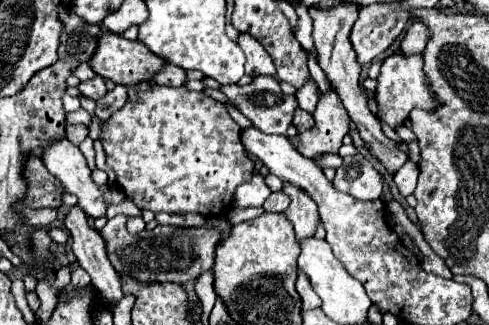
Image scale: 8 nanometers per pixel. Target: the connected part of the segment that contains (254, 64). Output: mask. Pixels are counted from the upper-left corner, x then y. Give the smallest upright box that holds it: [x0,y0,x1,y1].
[238,33,276,77]

